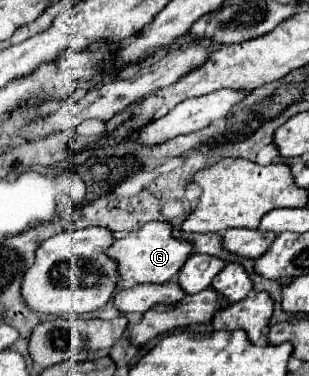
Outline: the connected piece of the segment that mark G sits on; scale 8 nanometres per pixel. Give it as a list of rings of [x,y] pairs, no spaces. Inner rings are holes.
[[[151,221],[143,227],[139,227],[137,231],[127,233],[123,239],[117,239],[107,255],[113,257],[113,261],[117,263],[117,273],[121,277],[121,281],[135,281],[135,283],[167,283],[171,281],[181,265],[187,261],[187,257],[191,255],[191,243],[185,241],[177,241],[171,237],[171,223],[167,221]]]

